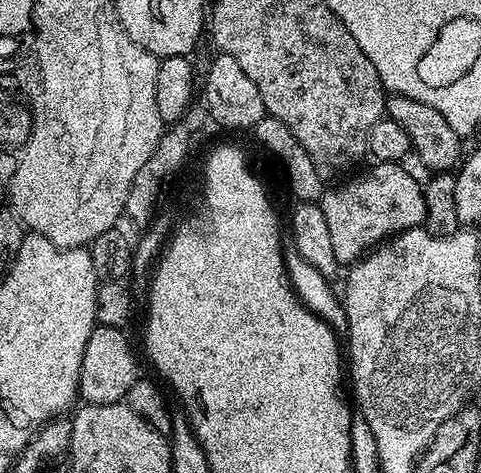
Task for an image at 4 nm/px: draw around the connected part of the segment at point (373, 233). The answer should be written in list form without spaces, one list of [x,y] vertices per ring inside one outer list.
[[[400,162],[372,164],[366,175],[345,183],[342,187],[333,187],[322,194],[319,202],[323,217],[327,217],[327,229],[331,232],[331,246],[335,248],[338,264],[352,265],[378,243],[406,231],[420,227],[425,221],[425,192],[422,184],[401,167]]]

